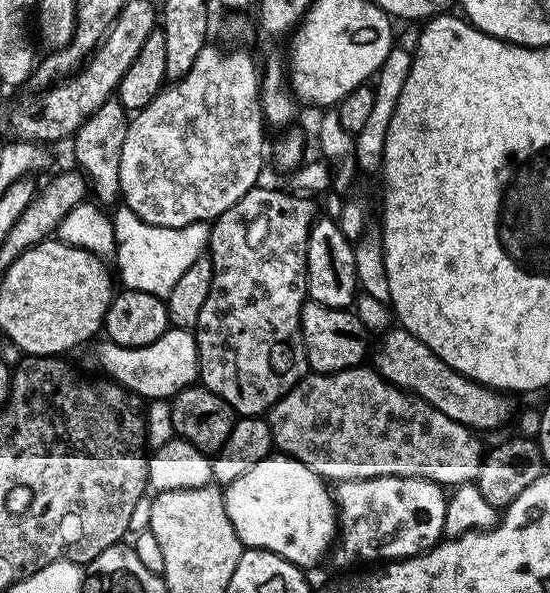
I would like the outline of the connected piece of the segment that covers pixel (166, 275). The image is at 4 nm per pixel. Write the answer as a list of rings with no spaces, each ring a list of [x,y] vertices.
[[[120,208],[114,214],[116,229],[116,254],[114,262],[120,265],[118,278],[129,290],[150,292],[154,296],[164,298],[178,284],[179,278],[194,264],[194,260],[205,257],[208,249],[209,223],[195,222],[182,228],[158,228],[154,224],[146,224],[133,211]]]

